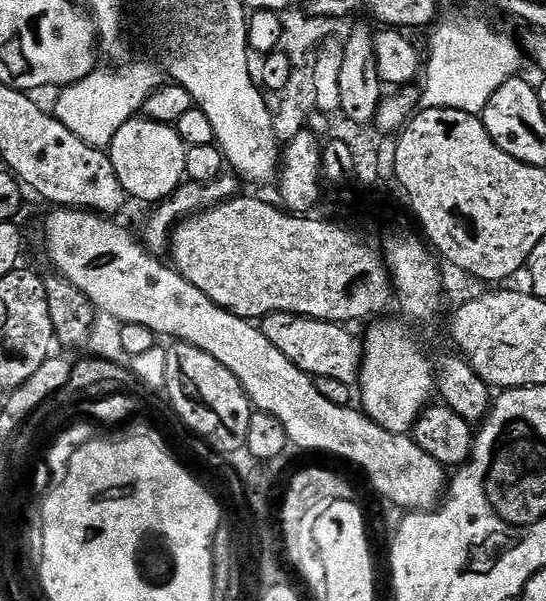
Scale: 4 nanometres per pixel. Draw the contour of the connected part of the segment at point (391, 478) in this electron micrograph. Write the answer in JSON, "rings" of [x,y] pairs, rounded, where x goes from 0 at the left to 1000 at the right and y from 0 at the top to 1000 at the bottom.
{"rings":[[[101,344],[93,353],[99,354],[84,366],[84,426],[99,444],[93,448],[132,469],[132,476],[156,489],[181,521],[201,524],[220,541],[271,542],[284,561],[313,559],[313,567],[350,572],[374,582],[374,589],[388,589],[396,602],[418,609],[418,616],[432,622],[440,642],[451,651],[451,661],[471,684],[498,689],[498,696],[513,696],[513,709],[520,709],[537,744],[570,745],[575,752],[606,752],[612,759],[643,765],[652,777],[665,779],[678,790],[678,805],[694,819],[701,834],[716,832],[742,849],[788,849],[804,837],[811,824],[810,810],[815,805],[819,810],[821,805],[819,780],[786,760],[749,724],[698,712],[654,677],[601,669],[581,649],[571,627],[551,619],[535,601],[520,596],[520,589],[513,589],[513,582],[505,582],[505,576],[498,576],[498,569],[491,569],[491,562],[484,562],[471,537],[396,509],[396,502],[359,483],[359,476],[352,476],[352,469],[339,466],[310,438],[295,439],[289,434],[295,431],[284,421],[269,416],[255,401],[253,408],[234,381],[207,373],[201,368],[207,364],[148,346]]]}

